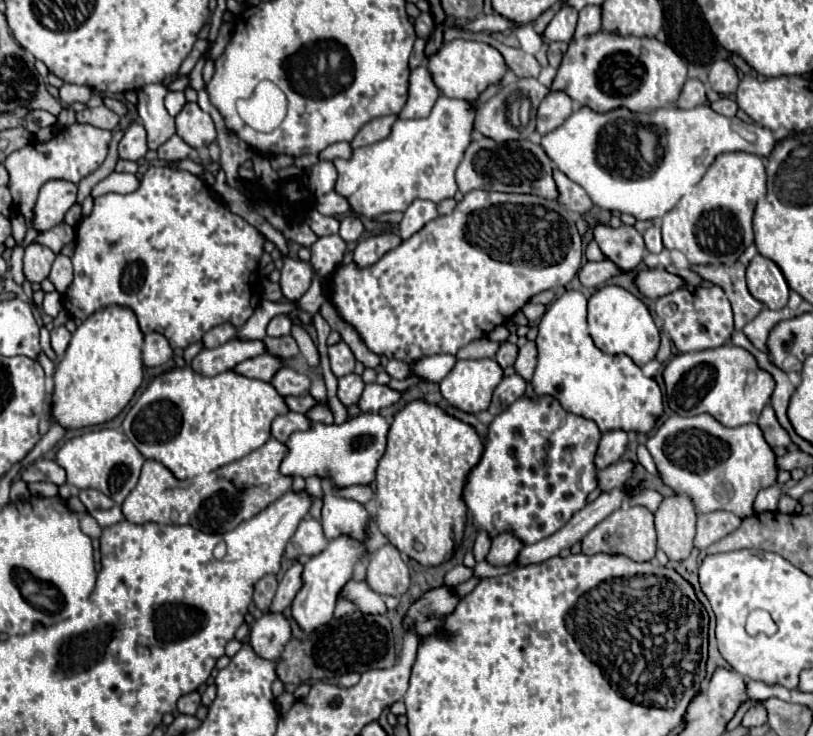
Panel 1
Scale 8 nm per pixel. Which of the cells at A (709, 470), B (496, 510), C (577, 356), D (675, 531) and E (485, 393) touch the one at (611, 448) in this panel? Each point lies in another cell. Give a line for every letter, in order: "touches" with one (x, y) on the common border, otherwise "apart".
A: apart
B: touches (596, 452)
C: touches (614, 429)
D: apart
E: apart

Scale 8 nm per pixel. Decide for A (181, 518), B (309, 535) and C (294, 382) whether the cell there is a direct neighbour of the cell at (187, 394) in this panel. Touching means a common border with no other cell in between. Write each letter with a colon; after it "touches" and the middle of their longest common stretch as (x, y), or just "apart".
A: touches (208, 471)
B: apart
C: touches (275, 390)

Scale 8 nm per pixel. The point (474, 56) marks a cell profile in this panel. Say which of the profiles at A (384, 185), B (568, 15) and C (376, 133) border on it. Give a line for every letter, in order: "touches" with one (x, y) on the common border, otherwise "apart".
A: touches (454, 97)
B: apart
C: apart

